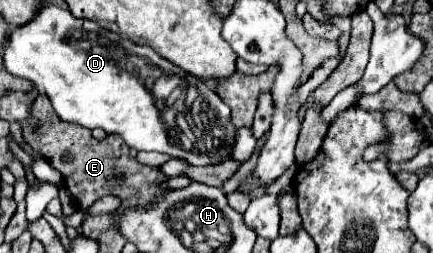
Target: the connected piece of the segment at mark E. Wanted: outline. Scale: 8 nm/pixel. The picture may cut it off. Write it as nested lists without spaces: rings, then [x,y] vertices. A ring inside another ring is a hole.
[[[40,91],[32,101],[30,115],[20,125],[24,141],[62,173],[64,185],[76,197],[80,209],[88,209],[104,195],[118,195],[124,201],[120,209],[132,205],[140,207],[152,203],[162,191],[166,191],[166,177],[160,173],[160,169],[144,167],[136,159],[132,159],[128,145],[122,143],[122,139],[116,135],[108,135],[104,141],[96,141],[88,129],[62,121],[44,91]],[[64,155],[72,155],[72,161],[62,161]]]

